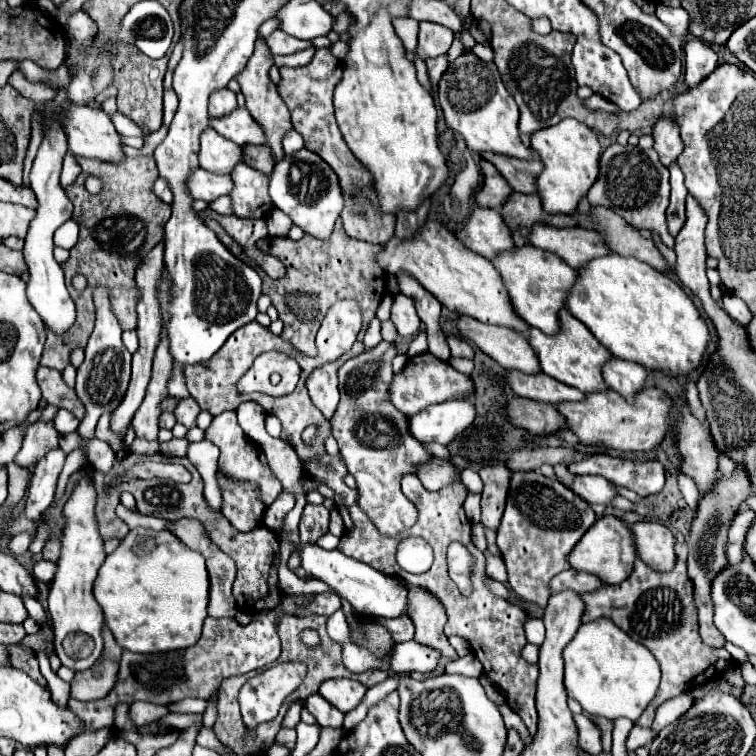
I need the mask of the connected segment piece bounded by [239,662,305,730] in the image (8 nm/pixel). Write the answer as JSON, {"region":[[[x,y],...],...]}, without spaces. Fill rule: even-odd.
{"region":[[[285,662],[267,668],[265,672],[249,678],[239,692],[239,706],[243,714],[243,724],[247,730],[255,730],[261,722],[273,720],[278,715],[283,700],[303,682],[305,666],[299,662]]]}

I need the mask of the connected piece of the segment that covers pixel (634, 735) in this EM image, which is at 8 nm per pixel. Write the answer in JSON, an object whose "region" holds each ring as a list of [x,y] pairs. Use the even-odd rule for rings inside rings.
{"region":[[[633,726],[631,732],[629,732],[629,738],[627,738],[627,750],[635,752],[637,748],[649,744],[657,734],[651,730],[651,728],[641,728],[641,726]]]}

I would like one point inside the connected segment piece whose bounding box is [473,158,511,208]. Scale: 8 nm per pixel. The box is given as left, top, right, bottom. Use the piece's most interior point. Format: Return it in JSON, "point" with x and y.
{"point":[494,189]}

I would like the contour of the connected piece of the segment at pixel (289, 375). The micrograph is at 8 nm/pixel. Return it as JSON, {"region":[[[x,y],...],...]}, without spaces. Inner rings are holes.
{"region":[[[263,352],[255,358],[253,366],[239,378],[237,392],[260,392],[285,396],[291,394],[299,380],[299,364],[293,356],[283,352]]]}

